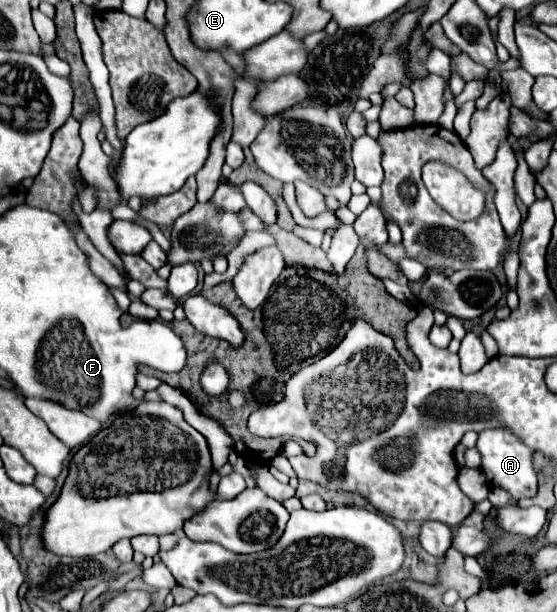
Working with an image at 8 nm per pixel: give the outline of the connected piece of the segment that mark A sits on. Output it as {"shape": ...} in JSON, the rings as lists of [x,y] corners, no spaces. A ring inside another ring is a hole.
{"shape":[[[483,430],[479,432],[477,450],[481,454],[481,470],[493,488],[501,488],[511,494],[513,500],[531,498],[537,494],[537,474],[533,470],[533,452],[509,430]]]}

